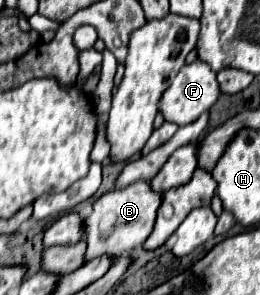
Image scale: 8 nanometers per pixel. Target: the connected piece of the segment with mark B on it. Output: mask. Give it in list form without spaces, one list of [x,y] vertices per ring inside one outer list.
[[[136,181],[124,189],[108,191],[102,197],[98,197],[92,205],[92,213],[84,219],[84,239],[86,239],[84,261],[92,261],[104,255],[118,259],[124,253],[132,251],[134,247],[142,245],[146,237],[152,233],[160,201],[162,195],[154,193],[148,181]]]

